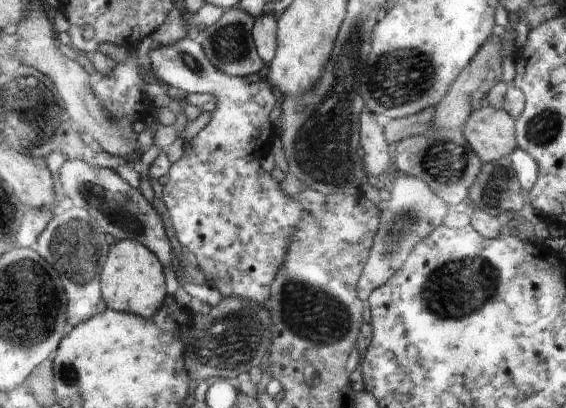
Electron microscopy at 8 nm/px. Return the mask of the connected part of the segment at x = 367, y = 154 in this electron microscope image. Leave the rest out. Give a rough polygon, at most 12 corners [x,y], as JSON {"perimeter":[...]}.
{"perimeter":[[368,112],[359,116],[360,160],[368,172],[390,166],[382,125]]}

